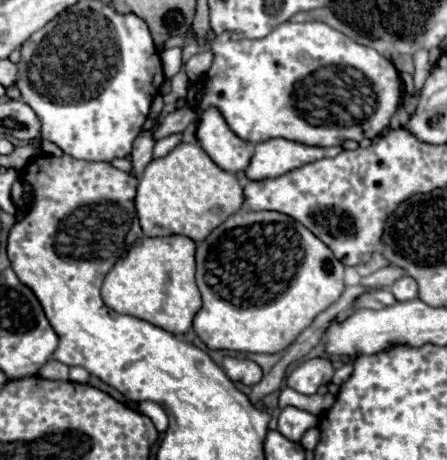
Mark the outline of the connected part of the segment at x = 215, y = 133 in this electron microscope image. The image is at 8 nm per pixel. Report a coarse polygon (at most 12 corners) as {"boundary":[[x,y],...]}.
{"boundary":[[220,110],[200,112],[196,138],[226,172],[242,172],[254,144],[236,138]]}

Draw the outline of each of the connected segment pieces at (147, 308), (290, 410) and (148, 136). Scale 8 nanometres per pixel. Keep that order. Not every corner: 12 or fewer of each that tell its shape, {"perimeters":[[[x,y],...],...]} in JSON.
{"perimeters":[[[138,238],[102,300],[170,334],[200,310],[196,244]],[[294,406],[278,416],[278,432],[298,442],[320,418]],[[152,132],[134,140],[130,176],[140,176],[152,160]]]}

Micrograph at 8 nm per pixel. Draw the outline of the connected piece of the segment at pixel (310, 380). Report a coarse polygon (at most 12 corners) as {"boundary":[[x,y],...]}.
{"boundary":[[314,358],[288,374],[286,384],[312,396],[330,384],[334,368],[328,358]]}

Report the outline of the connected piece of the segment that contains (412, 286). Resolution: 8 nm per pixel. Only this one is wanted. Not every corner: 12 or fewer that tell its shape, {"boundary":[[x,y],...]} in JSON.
{"boundary":[[402,276],[392,284],[396,300],[416,298],[416,282]]}

